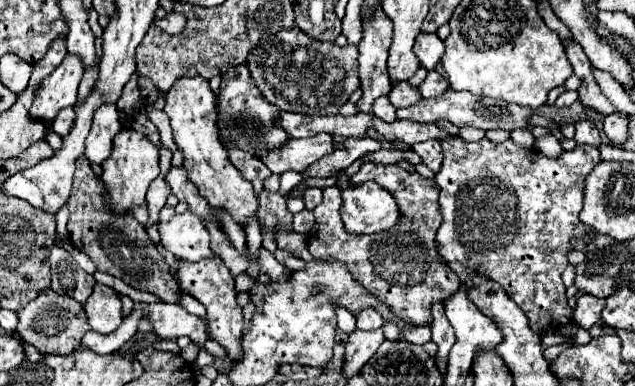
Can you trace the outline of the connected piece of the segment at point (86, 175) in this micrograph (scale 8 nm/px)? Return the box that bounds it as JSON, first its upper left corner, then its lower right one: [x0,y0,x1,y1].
[67,156,183,302]

